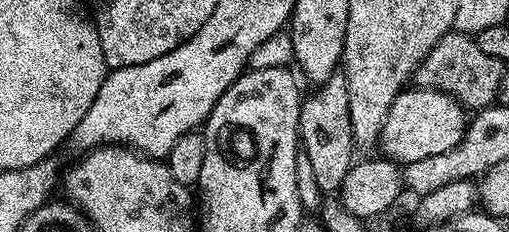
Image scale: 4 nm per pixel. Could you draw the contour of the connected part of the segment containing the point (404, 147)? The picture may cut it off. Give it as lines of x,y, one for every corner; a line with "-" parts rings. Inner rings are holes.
407,87
392,102
388,114
384,118
382,133
378,135
377,147
382,148
381,155
405,166
412,162
420,162
420,158
432,158
432,154
444,154
444,150
452,150
466,133
468,123
467,109
463,108
453,96
444,94
435,88

